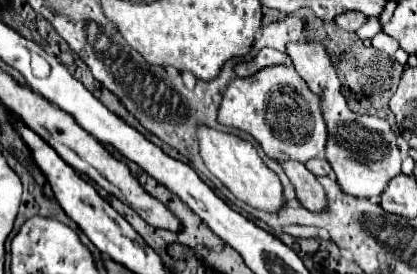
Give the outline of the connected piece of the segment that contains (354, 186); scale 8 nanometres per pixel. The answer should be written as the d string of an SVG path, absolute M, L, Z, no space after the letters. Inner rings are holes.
M291 43L287 55L293 61L295 71L309 85L309 89L319 95L323 117L327 123L327 147L325 159L337 175L337 183L343 193L351 197L375 197L387 187L387 183L401 173L401 157L397 149L397 135L391 131L389 123L371 115L357 115L347 107L341 95L341 83L335 75L335 67L321 43Z

